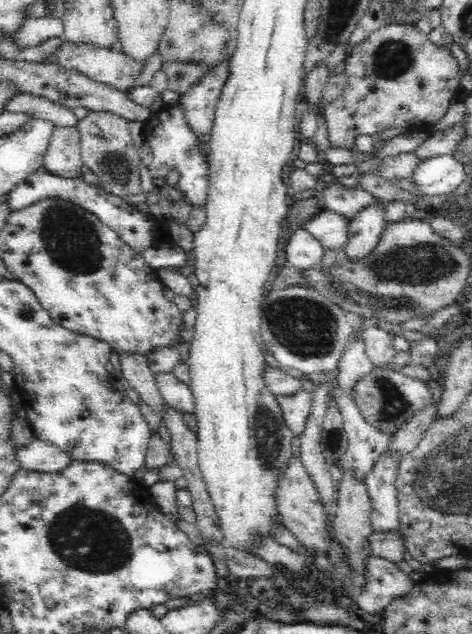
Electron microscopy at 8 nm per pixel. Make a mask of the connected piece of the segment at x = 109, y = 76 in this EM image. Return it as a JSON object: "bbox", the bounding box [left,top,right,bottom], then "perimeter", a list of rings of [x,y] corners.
{"bbox":[41,37,143,91],"perimeter":[[[62,37],[61,48],[55,48],[50,53],[42,57],[41,62],[48,64],[56,64],[57,68],[63,68],[70,72],[79,71],[81,74],[89,77],[93,82],[105,84],[118,91],[128,91],[133,86],[135,80],[143,72],[143,63],[130,60],[120,51],[115,51],[112,48],[99,47],[93,42],[83,42],[83,44],[73,45],[72,42],[67,42]]]}

